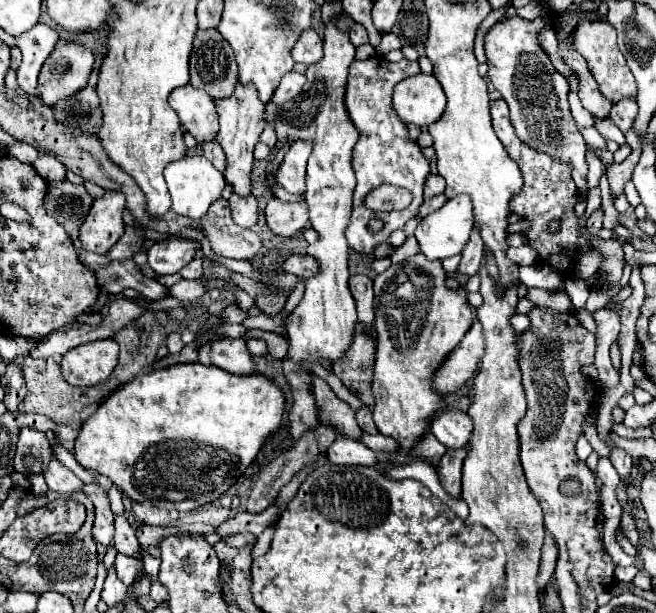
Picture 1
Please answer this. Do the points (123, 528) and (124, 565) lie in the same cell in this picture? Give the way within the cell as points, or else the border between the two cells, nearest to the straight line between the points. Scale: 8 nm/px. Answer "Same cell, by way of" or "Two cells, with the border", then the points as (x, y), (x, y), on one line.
Two cells, with the border (119, 553), (126, 554), (127, 556), (133, 556), (133, 558), (142, 561)

